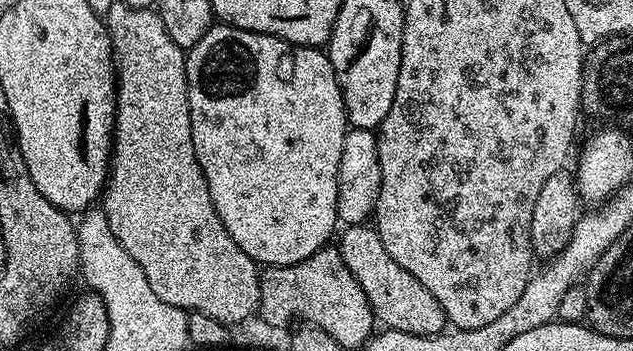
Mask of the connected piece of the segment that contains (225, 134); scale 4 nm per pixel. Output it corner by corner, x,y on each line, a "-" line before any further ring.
222,22
216,23
207,29
207,33
200,38
195,45
186,53
187,57
187,93
189,94
189,110
191,111
191,129
193,130
193,150
197,154
197,162
201,166
201,170
205,174
205,182
209,186
209,194
213,198
213,206
217,210
217,214
221,218
221,222
225,226
225,230
229,230
229,234
233,238
233,242
237,242
237,246
241,246
241,250
245,250
245,254
249,254
249,258
254,260
260,266
270,266
280,268
281,266
289,266
301,262
305,258
309,258
317,250
328,247
331,235
334,237
335,224
339,220
337,214
337,166
341,162
341,142
345,142
345,134
349,127
347,122
347,111
345,110
345,102
341,94
341,86
337,82
337,74
331,65
331,59
327,56
326,51
319,46
308,46
305,44
290,44
288,40
283,40
280,36
266,36
260,32
250,32
249,30
241,30
240,28
232,28
231,25

